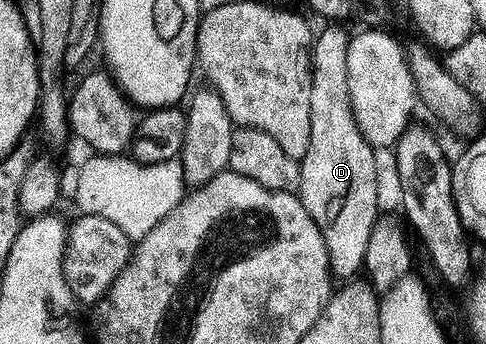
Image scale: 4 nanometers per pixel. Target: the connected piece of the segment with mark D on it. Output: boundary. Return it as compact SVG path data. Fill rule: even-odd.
M330 25L323 35L319 34L314 40L312 54L314 56L314 89L312 91L312 117L310 118L310 128L312 129L312 137L308 145L308 153L306 158L301 160L302 164L302 180L300 181L300 189L298 195L301 198L304 209L308 209L308 213L312 217L312 221L316 221L316 225L320 229L320 233L324 237L324 241L328 245L328 253L330 254L330 270L335 280L350 281L355 278L354 275L363 270L366 266L366 254L368 253L368 245L376 234L374 227L378 223L378 159L375 148L368 145L368 141L364 137L364 133L360 133L360 125L356 125L356 113L352 109L352 97L348 89L348 53L350 52L351 32L346 32L342 25Z

